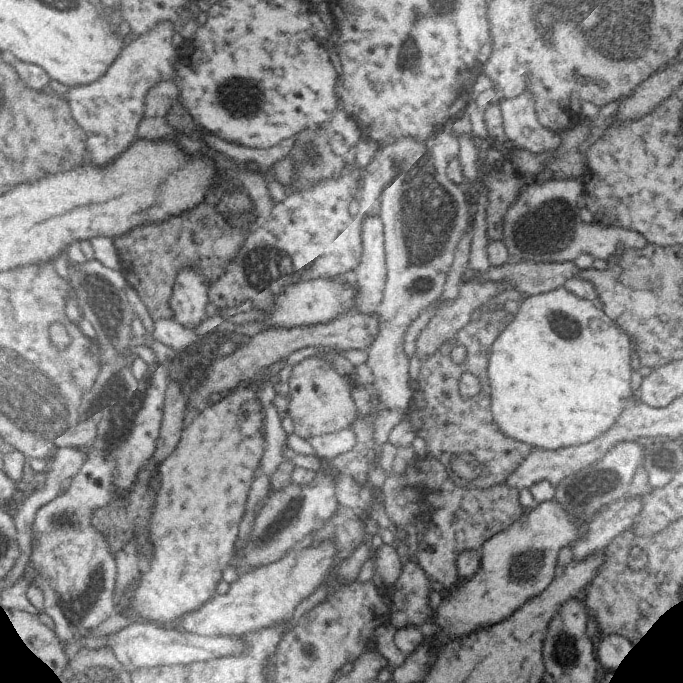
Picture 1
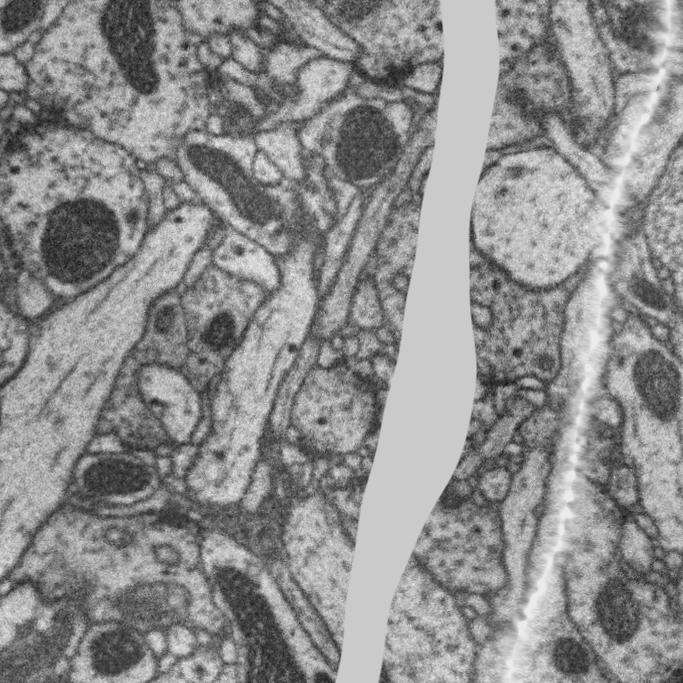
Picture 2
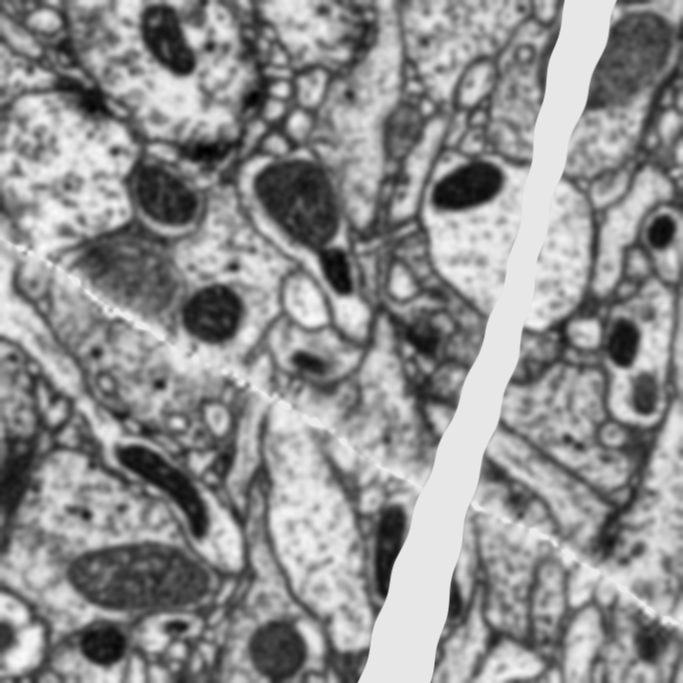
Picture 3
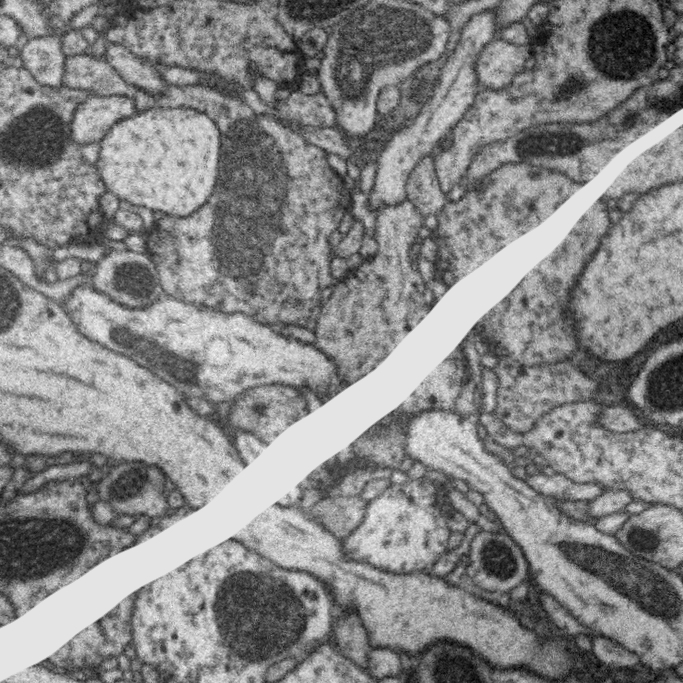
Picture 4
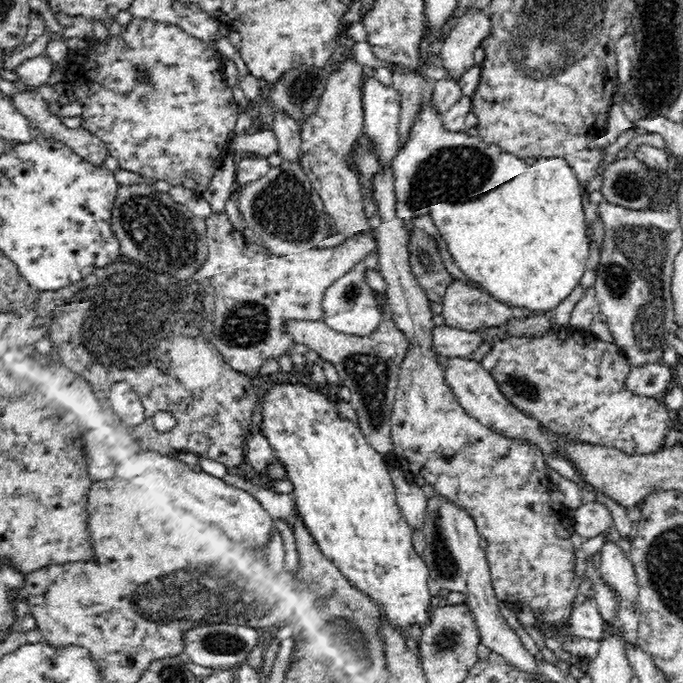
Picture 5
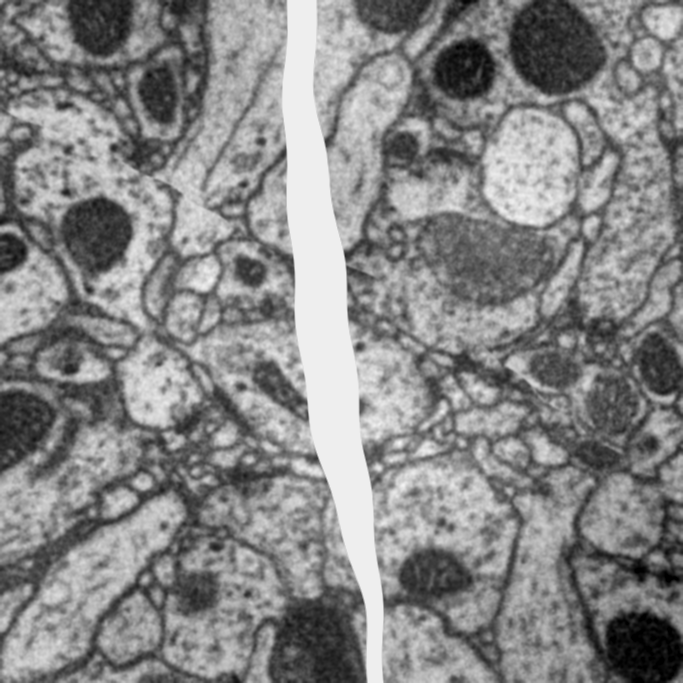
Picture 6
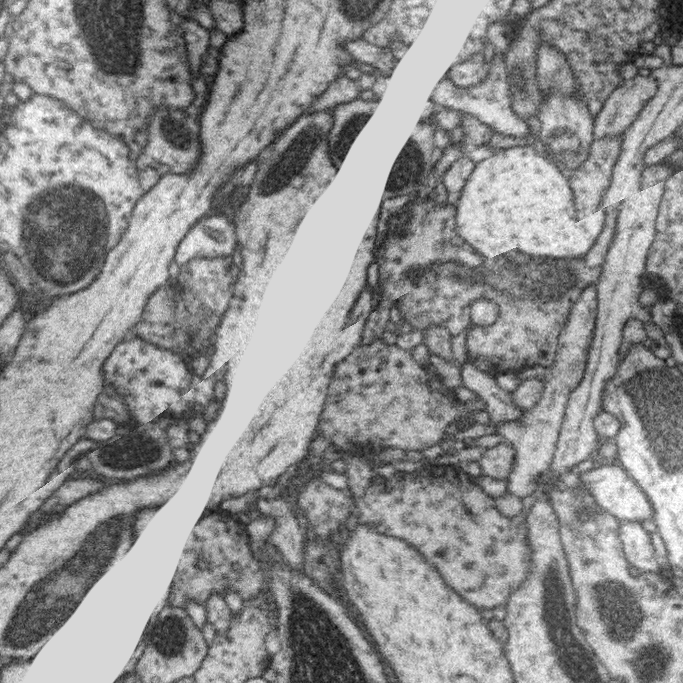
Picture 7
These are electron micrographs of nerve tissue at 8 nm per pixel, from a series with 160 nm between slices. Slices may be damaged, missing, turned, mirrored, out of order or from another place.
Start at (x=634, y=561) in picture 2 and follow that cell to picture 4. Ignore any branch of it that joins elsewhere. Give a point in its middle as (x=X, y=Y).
(x=498, y=62)

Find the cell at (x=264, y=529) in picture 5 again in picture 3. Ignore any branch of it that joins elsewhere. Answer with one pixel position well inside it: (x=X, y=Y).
(x=211, y=531)

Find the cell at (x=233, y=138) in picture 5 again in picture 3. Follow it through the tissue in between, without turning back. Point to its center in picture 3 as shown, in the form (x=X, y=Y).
(x=294, y=200)

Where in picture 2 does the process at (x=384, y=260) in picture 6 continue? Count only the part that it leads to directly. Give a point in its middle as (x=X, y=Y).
(x=524, y=325)

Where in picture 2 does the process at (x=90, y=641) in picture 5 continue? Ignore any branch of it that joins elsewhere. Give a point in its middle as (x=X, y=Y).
(x=70, y=559)

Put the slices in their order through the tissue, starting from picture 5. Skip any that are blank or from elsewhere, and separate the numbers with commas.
5, 3, 1, 2, 7, 4, 6

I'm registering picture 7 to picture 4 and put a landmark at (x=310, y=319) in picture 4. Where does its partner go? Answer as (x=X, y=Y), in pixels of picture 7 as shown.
(x=381, y=325)

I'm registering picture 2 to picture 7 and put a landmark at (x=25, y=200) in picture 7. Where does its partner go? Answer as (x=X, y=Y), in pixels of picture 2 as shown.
(x=39, y=206)

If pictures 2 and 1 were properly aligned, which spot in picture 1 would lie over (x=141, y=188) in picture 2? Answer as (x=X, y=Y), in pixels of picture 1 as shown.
(x=326, y=108)

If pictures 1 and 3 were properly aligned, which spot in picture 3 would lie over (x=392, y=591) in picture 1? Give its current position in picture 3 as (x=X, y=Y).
(x=548, y=510)

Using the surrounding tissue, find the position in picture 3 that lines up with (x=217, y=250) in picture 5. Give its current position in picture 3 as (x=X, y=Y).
(x=222, y=227)

